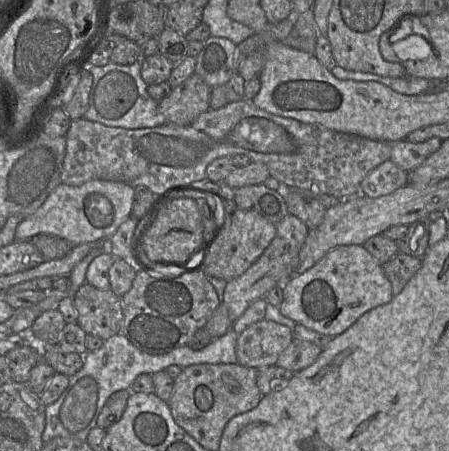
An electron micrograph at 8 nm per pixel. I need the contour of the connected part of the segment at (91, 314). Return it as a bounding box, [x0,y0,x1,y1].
[72,283,123,341]

